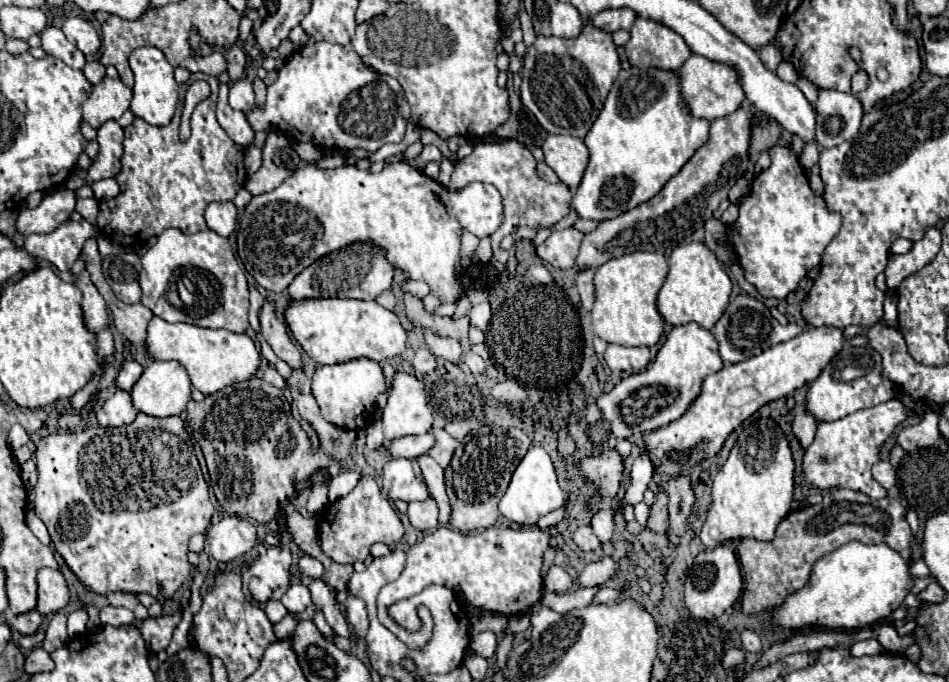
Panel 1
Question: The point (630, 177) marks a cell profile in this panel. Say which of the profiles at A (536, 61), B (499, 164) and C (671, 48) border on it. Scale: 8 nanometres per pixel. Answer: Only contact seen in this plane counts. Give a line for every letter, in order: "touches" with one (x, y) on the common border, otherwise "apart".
A: touches (602, 105)
B: touches (571, 200)
C: touches (654, 66)

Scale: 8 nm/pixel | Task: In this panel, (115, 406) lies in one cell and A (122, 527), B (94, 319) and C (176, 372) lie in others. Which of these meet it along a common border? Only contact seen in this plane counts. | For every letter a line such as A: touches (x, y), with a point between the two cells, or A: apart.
A: touches (122, 425)
B: apart
C: touches (132, 402)

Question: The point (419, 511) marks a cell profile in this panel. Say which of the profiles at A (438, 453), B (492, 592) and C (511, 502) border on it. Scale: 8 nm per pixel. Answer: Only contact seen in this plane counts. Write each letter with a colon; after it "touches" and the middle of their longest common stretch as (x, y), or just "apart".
A: apart
B: touches (431, 531)
C: apart

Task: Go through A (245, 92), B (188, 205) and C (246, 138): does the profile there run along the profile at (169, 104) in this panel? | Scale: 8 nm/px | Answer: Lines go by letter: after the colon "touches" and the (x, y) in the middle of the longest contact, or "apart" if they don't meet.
A: apart
B: touches (172, 115)
C: apart

